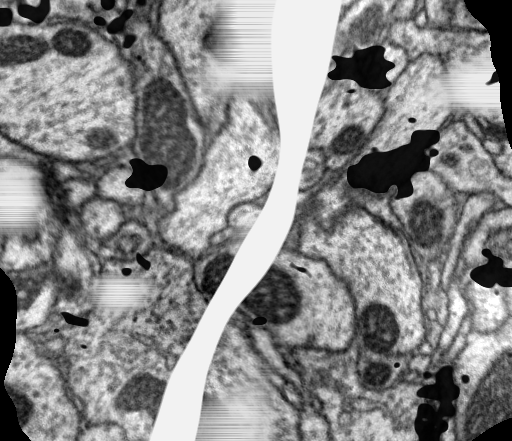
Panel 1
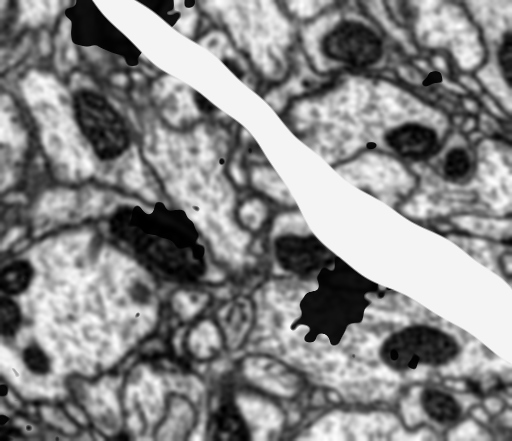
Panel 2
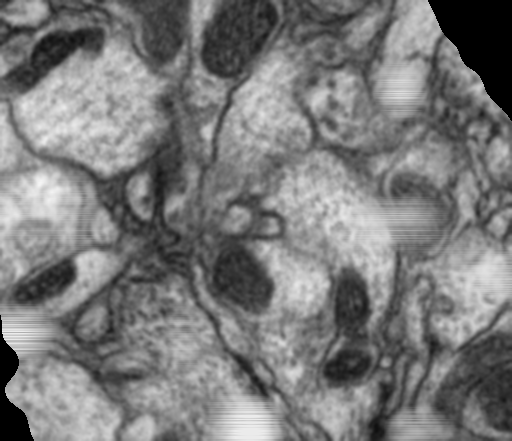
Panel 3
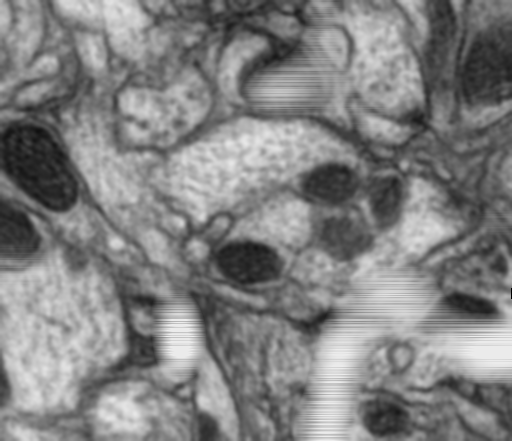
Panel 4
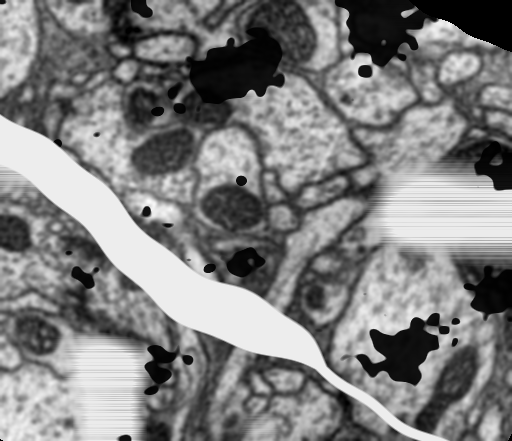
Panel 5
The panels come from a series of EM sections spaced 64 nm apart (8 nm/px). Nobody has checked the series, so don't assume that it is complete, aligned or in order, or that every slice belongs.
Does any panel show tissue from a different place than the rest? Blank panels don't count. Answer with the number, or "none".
none

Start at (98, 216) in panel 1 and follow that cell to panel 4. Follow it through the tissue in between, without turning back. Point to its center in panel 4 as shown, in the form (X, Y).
(170, 374)

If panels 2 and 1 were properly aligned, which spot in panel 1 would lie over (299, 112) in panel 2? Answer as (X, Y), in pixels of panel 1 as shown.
(347, 208)

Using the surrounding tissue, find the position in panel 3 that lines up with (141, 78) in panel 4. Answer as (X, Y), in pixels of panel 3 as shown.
(372, 75)

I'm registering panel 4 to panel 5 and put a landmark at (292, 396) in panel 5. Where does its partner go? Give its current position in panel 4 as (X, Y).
(152, 395)

